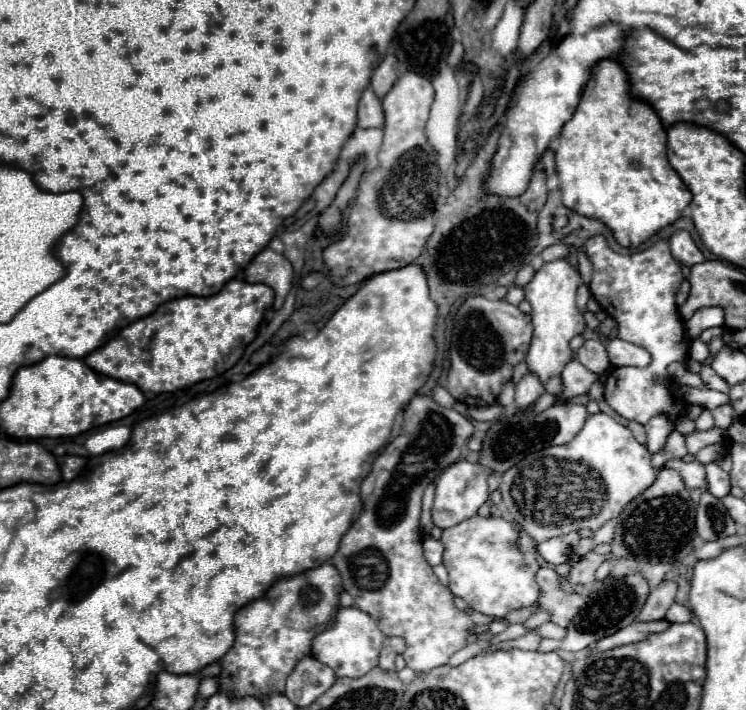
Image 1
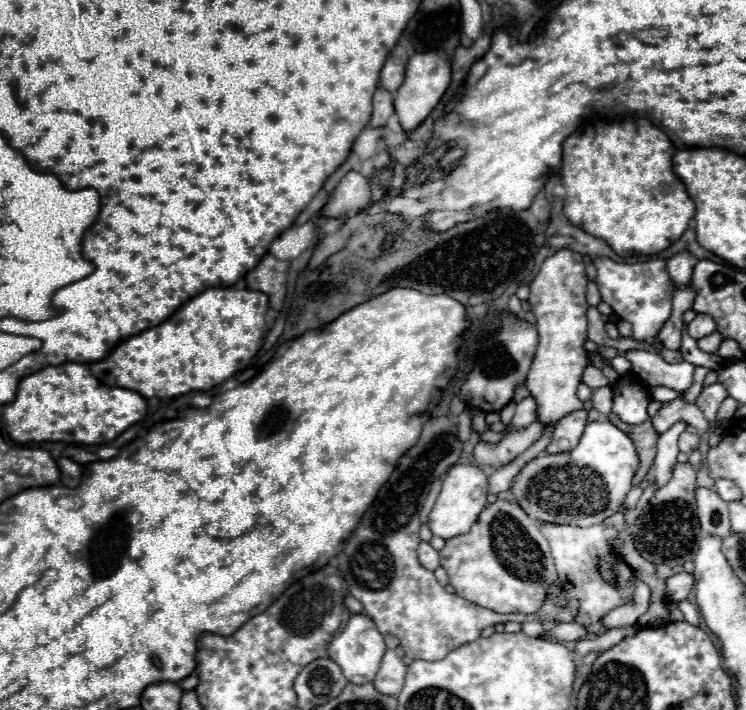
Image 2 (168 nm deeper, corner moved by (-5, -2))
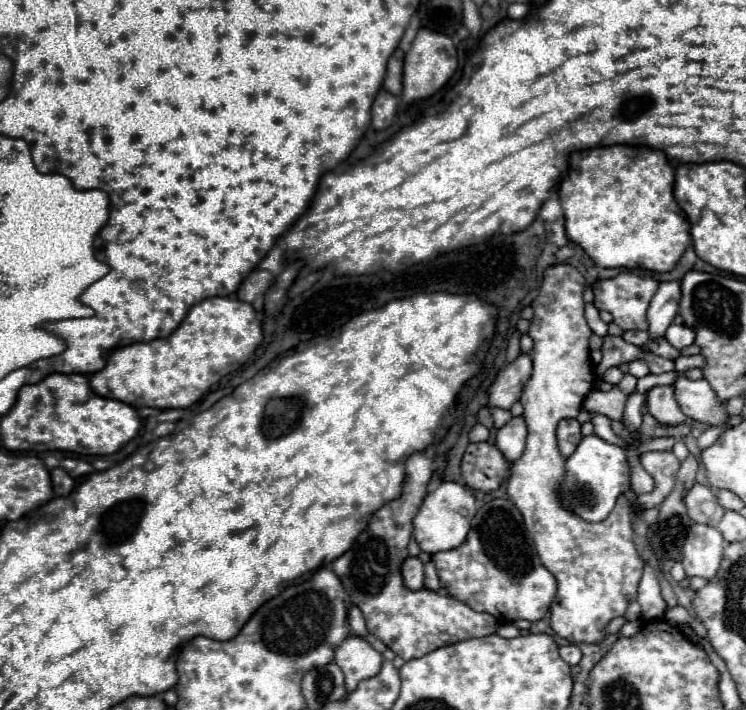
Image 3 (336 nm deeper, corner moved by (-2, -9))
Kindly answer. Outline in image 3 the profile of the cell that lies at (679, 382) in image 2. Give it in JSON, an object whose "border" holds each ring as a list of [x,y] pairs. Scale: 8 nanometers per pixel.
{"border":[[[685,376],[677,378],[675,398],[687,418],[707,426],[719,426],[729,418],[727,402],[719,400],[705,380],[689,380]]]}

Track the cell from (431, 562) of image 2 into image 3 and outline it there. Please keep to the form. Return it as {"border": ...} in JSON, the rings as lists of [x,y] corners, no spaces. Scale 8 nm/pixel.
{"border":[[[407,558],[401,566],[403,582],[409,590],[421,590],[423,588],[423,564],[419,558]]]}

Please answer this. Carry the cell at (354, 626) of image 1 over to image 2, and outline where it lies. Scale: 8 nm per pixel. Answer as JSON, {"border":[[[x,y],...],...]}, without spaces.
{"border":[[[360,613],[360,615],[352,615],[350,621],[346,623],[346,627],[334,635],[334,639],[328,645],[328,659],[332,659],[334,663],[340,665],[344,677],[350,683],[362,685],[362,683],[370,683],[376,677],[384,651],[386,651],[386,643],[384,643],[382,633],[378,631],[376,623],[368,615]]]}

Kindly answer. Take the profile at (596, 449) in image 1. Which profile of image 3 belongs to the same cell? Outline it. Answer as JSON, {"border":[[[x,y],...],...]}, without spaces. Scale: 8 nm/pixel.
{"border":[[[591,434],[581,440],[577,450],[565,462],[567,476],[561,484],[561,502],[587,522],[601,522],[613,510],[619,494],[629,490],[629,464],[623,448]]]}

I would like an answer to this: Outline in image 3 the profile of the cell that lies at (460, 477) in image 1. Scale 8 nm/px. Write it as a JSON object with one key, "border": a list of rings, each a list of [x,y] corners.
{"border":[[[441,482],[433,492],[429,492],[415,518],[413,518],[413,536],[419,544],[419,548],[427,554],[435,554],[441,550],[453,550],[457,546],[463,544],[469,528],[471,528],[471,520],[477,512],[475,506],[475,498],[473,492],[459,482]]]}

